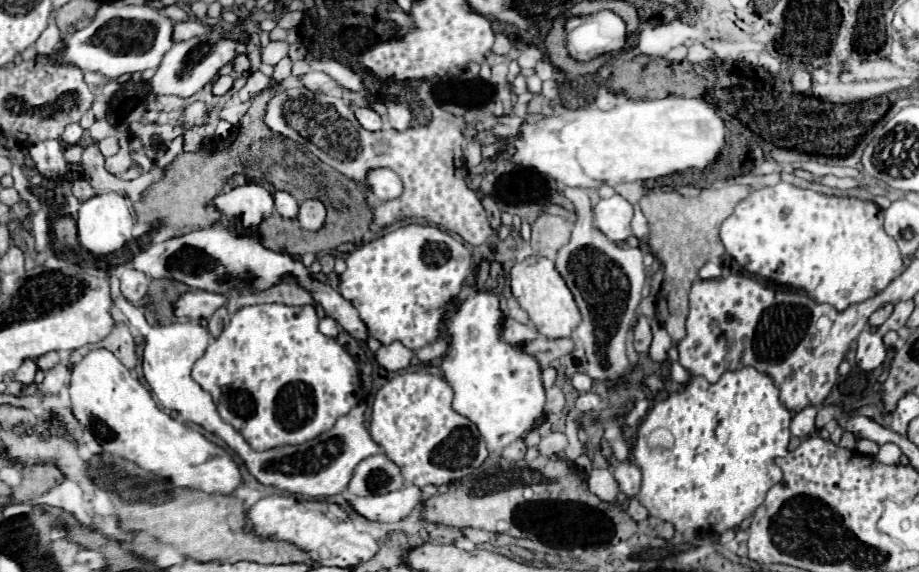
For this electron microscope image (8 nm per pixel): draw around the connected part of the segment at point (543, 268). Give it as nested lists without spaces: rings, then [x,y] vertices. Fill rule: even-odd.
[[[530,255],[522,263],[516,263],[510,271],[510,289],[512,289],[512,297],[528,313],[530,321],[536,325],[540,335],[548,339],[570,337],[572,331],[578,327],[580,311],[576,307],[576,301],[550,259],[540,255]]]

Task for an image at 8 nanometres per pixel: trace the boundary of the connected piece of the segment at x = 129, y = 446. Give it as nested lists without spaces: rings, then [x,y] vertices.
[[[94,349],[82,361],[74,363],[70,373],[70,401],[72,415],[84,429],[88,429],[94,435],[94,439],[100,443],[104,451],[124,457],[164,479],[170,479],[176,487],[190,487],[206,493],[230,493],[236,487],[240,487],[242,479],[238,465],[232,461],[226,449],[210,443],[202,433],[188,429],[186,425],[164,413],[150,397],[150,391],[136,377],[132,377],[130,369],[124,367],[110,351]]]

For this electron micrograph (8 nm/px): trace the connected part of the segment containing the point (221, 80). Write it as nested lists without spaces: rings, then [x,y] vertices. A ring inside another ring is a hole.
[[[224,75],[224,77],[218,77],[212,85],[212,95],[222,95],[224,91],[230,91],[234,85],[234,77],[232,75]]]

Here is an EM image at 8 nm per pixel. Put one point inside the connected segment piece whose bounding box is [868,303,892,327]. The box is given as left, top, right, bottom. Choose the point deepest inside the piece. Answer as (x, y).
(878, 317)

